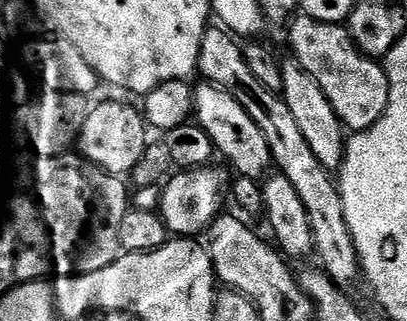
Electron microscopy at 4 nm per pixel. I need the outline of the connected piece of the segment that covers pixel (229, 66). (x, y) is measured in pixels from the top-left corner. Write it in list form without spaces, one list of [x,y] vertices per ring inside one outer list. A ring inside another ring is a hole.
[[[209,27],[203,35],[196,72],[200,75],[202,73],[205,76],[202,78],[208,84],[228,89],[239,103],[239,107],[243,107],[243,111],[247,111],[247,115],[251,115],[251,119],[255,119],[257,126],[264,131],[269,150],[273,156],[273,165],[276,168],[281,168],[278,169],[280,176],[285,177],[295,186],[295,192],[298,193],[299,199],[303,199],[303,207],[307,207],[307,219],[311,223],[311,235],[313,236],[313,253],[321,260],[319,262],[320,268],[338,287],[346,291],[352,290],[352,285],[362,276],[361,260],[355,251],[355,239],[351,239],[347,219],[343,215],[343,199],[334,174],[325,169],[323,163],[319,163],[319,159],[315,159],[315,155],[311,155],[311,147],[307,147],[307,139],[303,139],[299,126],[295,124],[295,119],[291,116],[291,111],[287,108],[285,100],[280,95],[267,91],[267,87],[263,87],[263,83],[259,83],[259,79],[255,79],[255,75],[251,75],[251,67],[247,67],[245,50],[239,44],[238,38],[224,28],[216,28]]]

